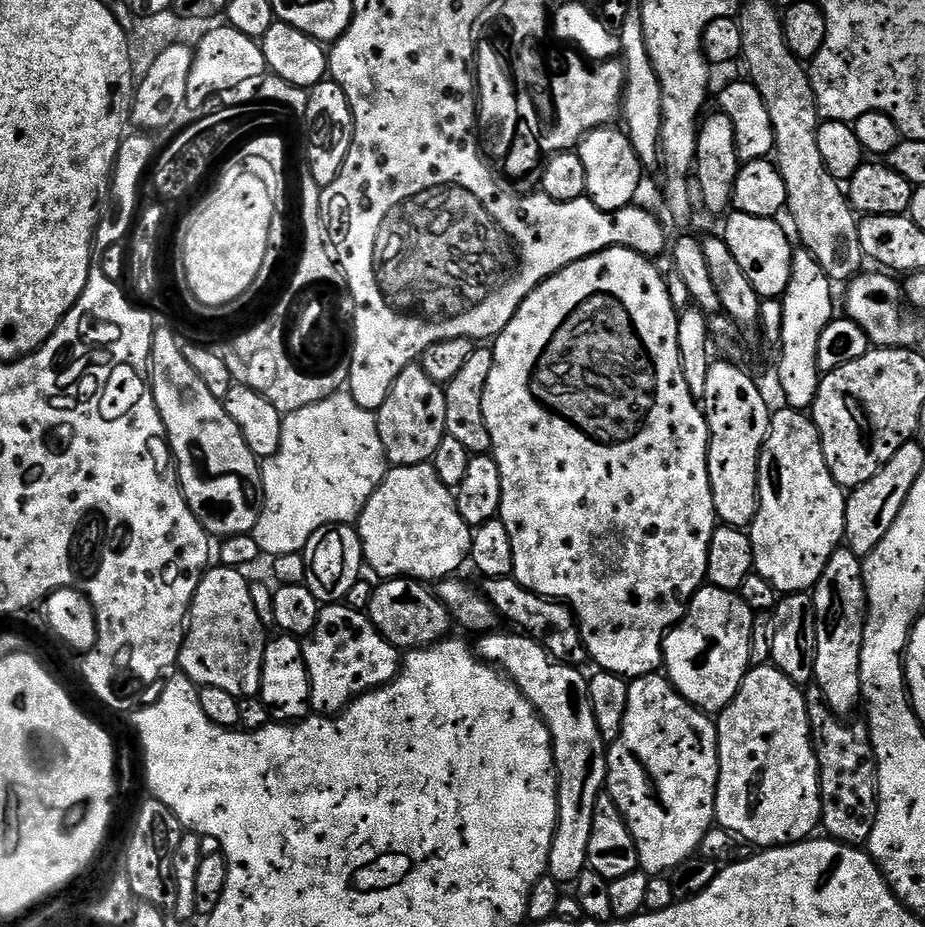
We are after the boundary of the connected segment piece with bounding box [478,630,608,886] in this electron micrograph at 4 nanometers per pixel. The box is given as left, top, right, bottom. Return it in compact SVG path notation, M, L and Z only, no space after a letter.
M493 630L479 637L478 655L481 660L503 672L519 688L521 694L532 704L537 714L543 718L544 725L548 727L548 732L552 736L552 756L556 759L560 809L558 810L554 842L548 859L547 875L553 876L560 885L568 886L575 882L588 868L590 830L594 826L594 806L605 791L608 778L608 749L602 734L598 730L598 722L594 722L594 710L590 706L590 698L588 697L589 677L583 676L579 667L553 660L551 654L531 636L527 634L511 636L508 632L500 631Z

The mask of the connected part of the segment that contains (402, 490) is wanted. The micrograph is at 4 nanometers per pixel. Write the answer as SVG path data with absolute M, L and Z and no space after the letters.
M431 463L393 467L385 475L378 490L366 502L358 521L360 545L365 565L380 575L381 581L411 578L417 582L439 582L451 577L469 559L473 529L456 513L453 493L438 478Z

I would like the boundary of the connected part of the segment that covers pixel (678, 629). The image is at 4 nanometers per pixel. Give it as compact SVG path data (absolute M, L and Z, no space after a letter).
M705 586L692 597L679 624L664 638L663 671L673 688L705 714L719 714L738 694L740 683L750 667L750 642L752 641L752 618L754 612L736 592Z

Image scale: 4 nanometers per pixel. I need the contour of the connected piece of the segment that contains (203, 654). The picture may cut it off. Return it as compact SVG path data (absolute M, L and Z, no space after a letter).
M209 567L201 575L198 590L192 596L184 643L180 646L179 671L200 688L218 687L237 698L259 697L265 641L260 640L256 633L261 622L258 610L254 610L250 580L243 576L244 572L239 568L215 567Z

